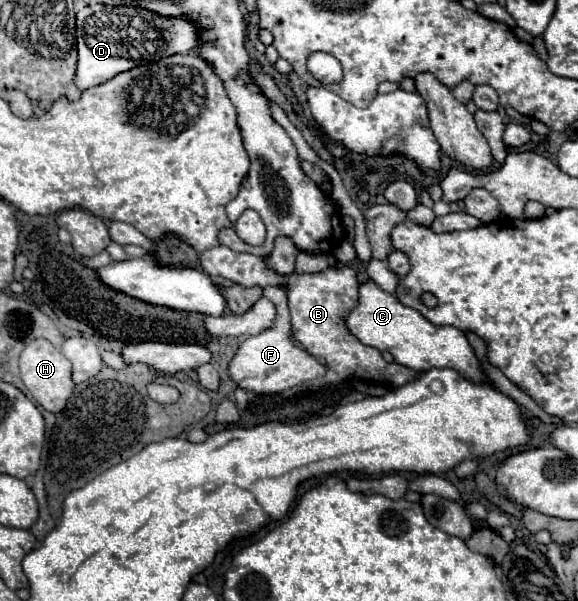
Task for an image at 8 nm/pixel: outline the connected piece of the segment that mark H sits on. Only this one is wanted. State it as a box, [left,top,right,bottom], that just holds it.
[18,339,74,413]

